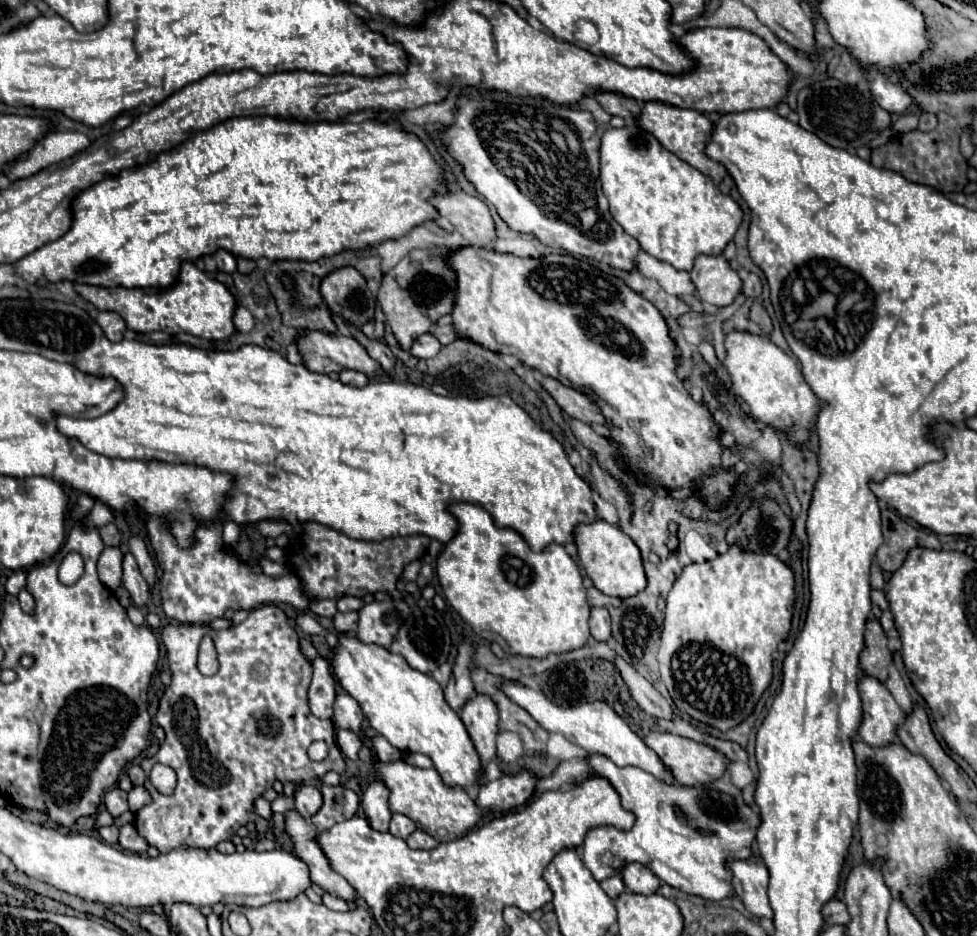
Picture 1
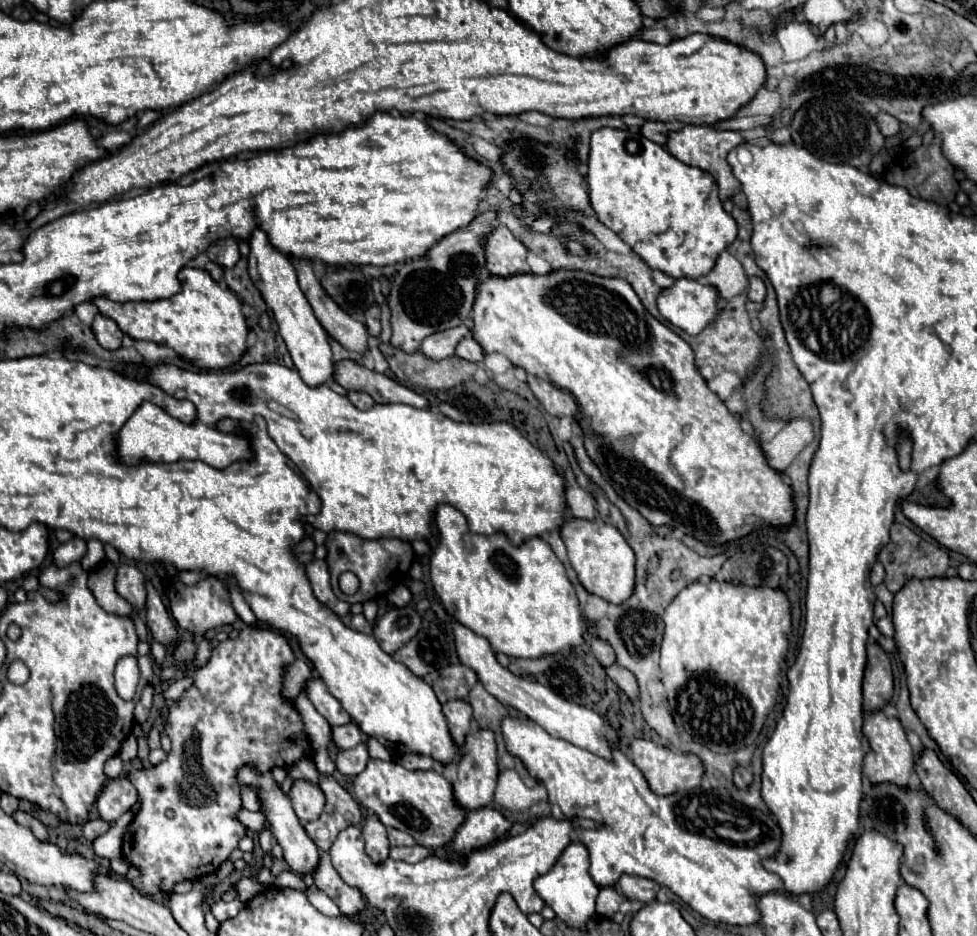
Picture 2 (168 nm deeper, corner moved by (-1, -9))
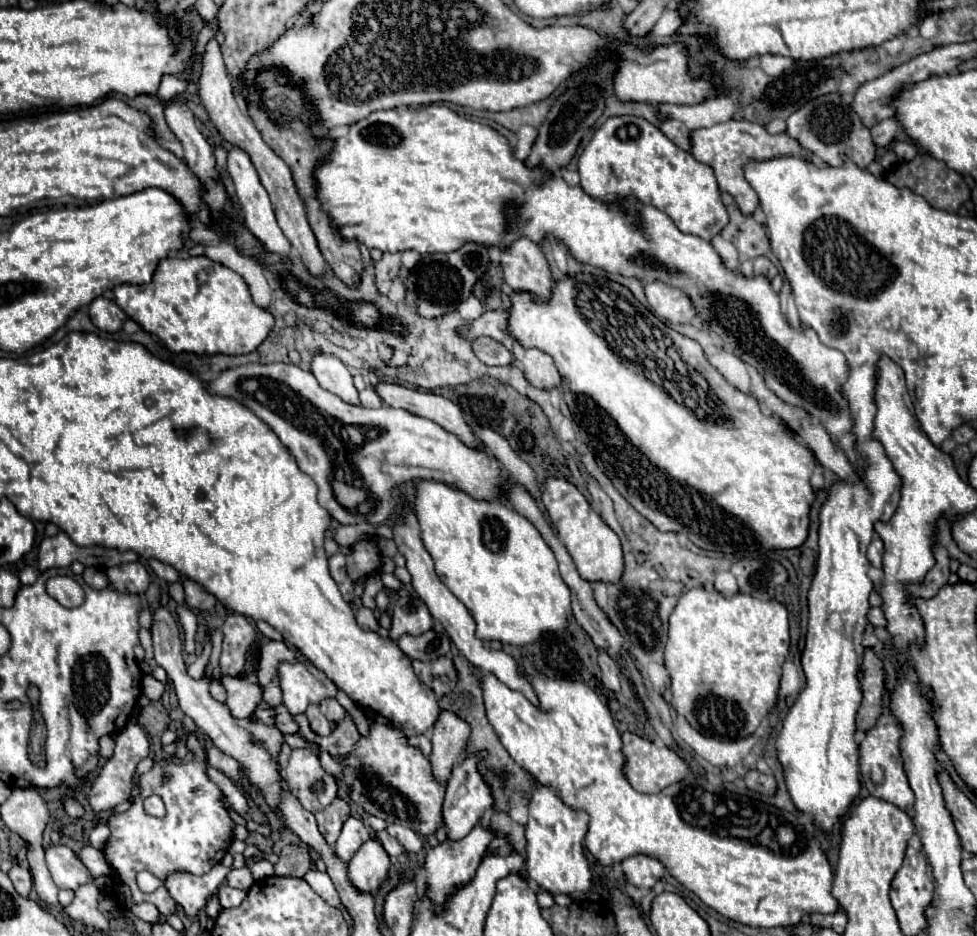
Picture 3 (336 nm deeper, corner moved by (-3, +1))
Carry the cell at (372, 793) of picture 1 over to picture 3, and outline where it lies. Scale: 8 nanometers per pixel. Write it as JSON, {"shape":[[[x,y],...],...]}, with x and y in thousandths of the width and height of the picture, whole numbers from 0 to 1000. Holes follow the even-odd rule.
{"shape":[[[382,894],[369,903],[355,924],[359,943],[363,943],[363,948],[369,952],[384,952],[396,937],[398,913],[394,911],[390,899]]]}

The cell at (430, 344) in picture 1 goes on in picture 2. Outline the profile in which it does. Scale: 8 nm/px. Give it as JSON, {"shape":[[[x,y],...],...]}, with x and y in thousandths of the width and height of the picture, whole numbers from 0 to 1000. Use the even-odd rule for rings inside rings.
{"shape":[[[470,347],[464,351],[451,354],[451,356],[443,356],[433,364],[431,375],[435,377],[435,381],[445,384],[445,386],[462,381],[462,379],[466,379],[468,364],[476,362],[480,356],[482,356],[482,349],[478,349],[478,347]]]}

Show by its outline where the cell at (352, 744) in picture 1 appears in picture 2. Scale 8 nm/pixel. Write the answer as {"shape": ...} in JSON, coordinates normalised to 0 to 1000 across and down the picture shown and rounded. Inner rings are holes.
{"shape":[[[363,772],[343,775],[343,777],[339,777],[339,781],[341,781],[341,792],[347,800],[359,800],[365,794],[369,794],[369,781]]]}

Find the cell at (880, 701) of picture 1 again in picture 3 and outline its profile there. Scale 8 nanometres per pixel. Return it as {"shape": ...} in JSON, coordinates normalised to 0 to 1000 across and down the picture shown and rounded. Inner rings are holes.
{"shape":[[[920,772],[912,775],[896,775],[881,787],[879,800],[881,800],[881,834],[889,843],[894,851],[906,854],[920,862],[930,862],[937,856],[937,849],[932,849],[932,841],[928,837],[926,817],[922,811],[920,792],[924,787],[924,777]]]}

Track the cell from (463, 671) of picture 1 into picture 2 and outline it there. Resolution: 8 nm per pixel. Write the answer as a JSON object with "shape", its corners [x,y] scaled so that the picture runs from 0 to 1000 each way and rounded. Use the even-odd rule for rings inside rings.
{"shape":[[[460,749],[453,753],[453,764],[458,768],[458,777],[466,796],[472,798],[478,783],[482,781],[482,755],[474,749]]]}

